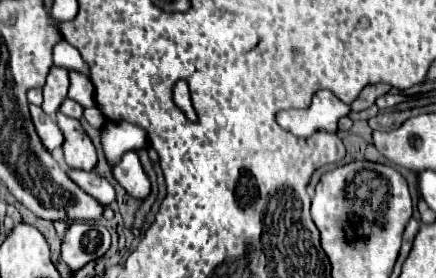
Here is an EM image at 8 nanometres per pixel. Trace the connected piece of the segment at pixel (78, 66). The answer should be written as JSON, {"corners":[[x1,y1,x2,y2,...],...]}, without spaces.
{"corners":[[60,39,54,45,54,65,64,67,64,69,74,69,74,71,88,75,88,65,84,65,84,59,80,57,80,53,74,47,70,47,64,39]]}

